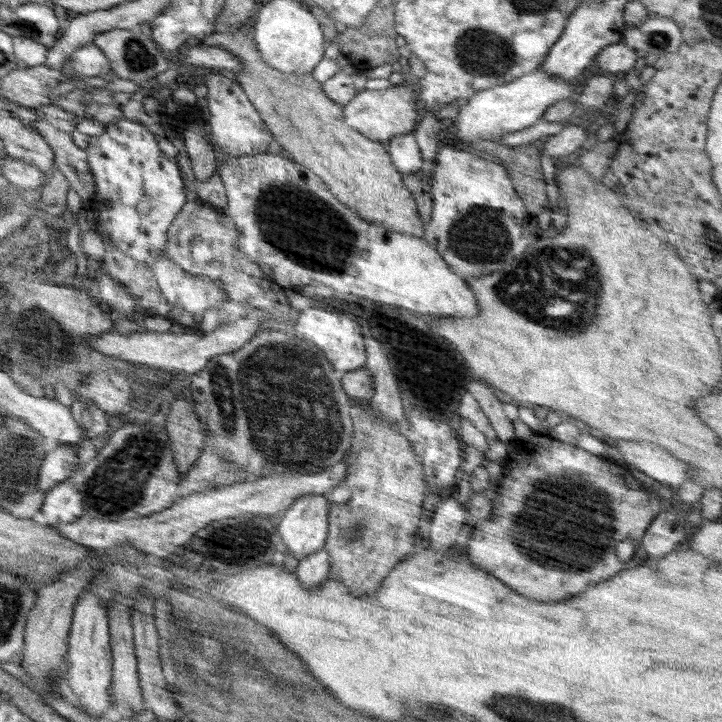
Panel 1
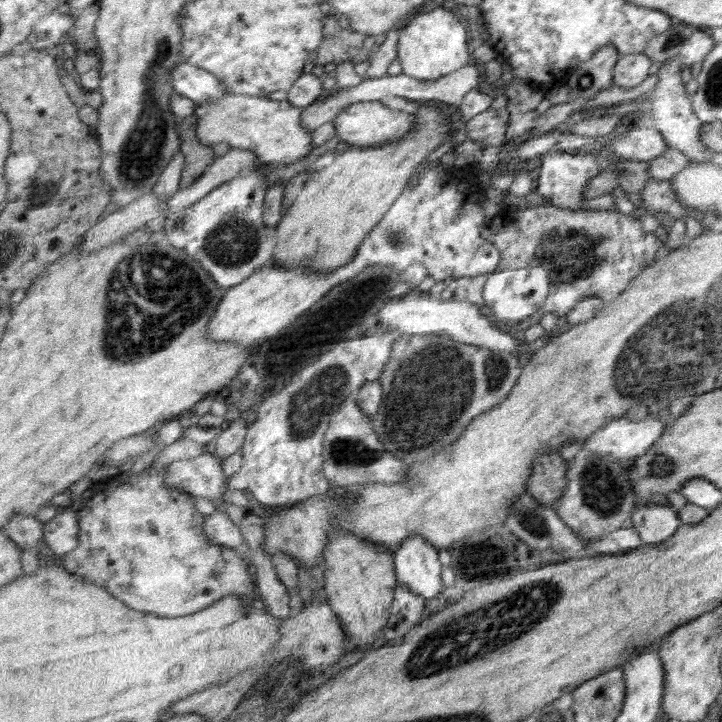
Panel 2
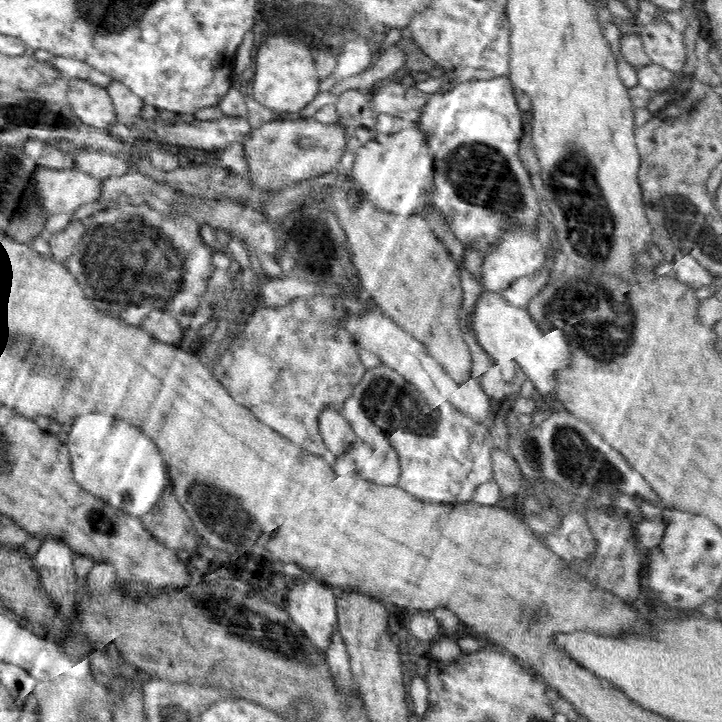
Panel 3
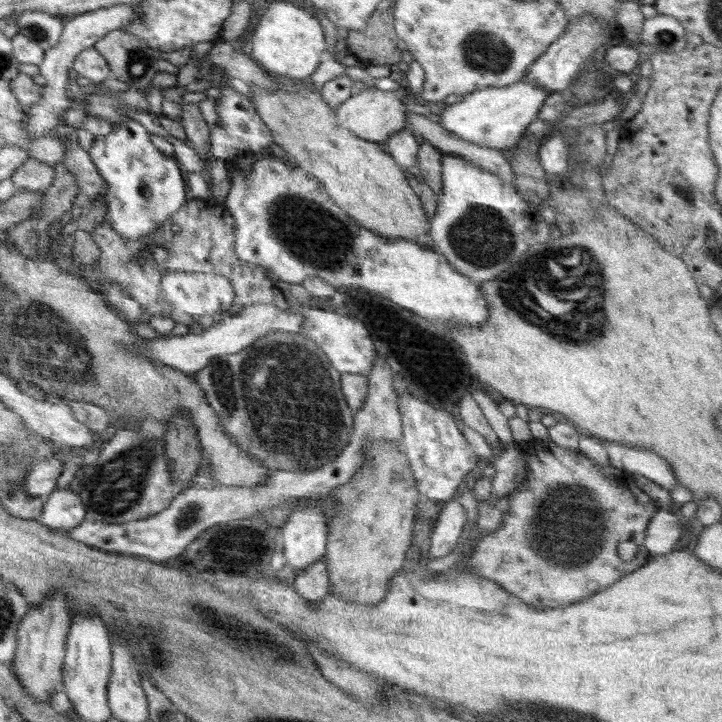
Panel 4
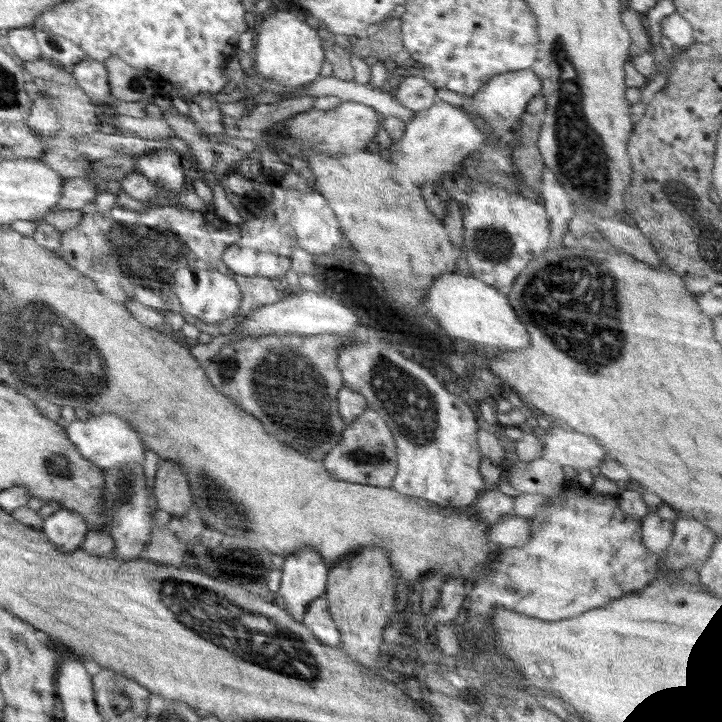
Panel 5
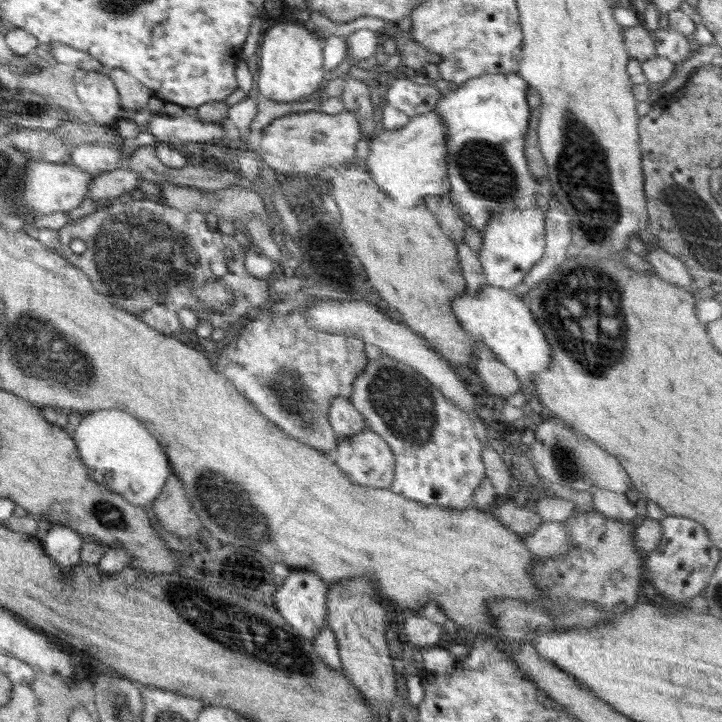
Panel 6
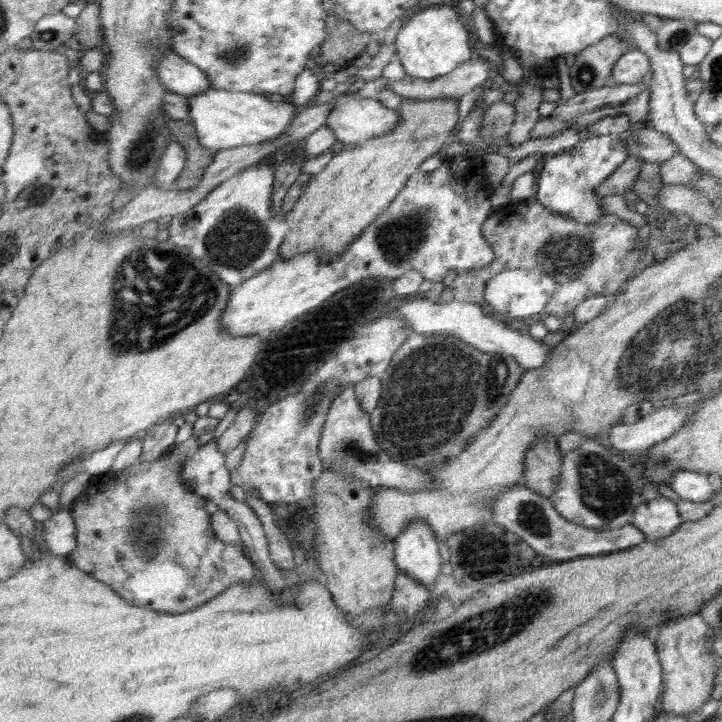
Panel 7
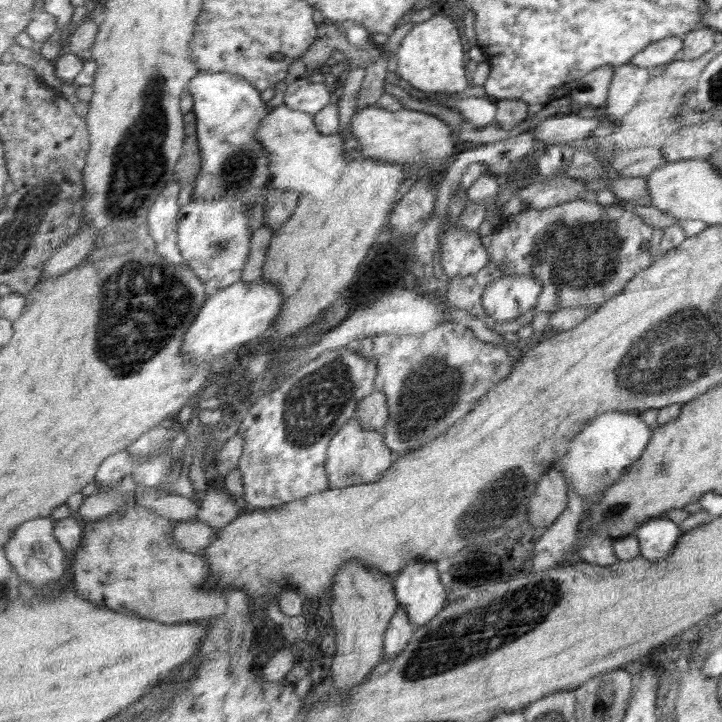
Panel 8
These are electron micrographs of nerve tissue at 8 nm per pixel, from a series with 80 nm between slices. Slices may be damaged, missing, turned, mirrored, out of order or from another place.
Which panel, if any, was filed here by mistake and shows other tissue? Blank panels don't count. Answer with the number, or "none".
none

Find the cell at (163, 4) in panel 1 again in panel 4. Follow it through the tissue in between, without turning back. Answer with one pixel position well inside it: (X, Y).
(81, 32)

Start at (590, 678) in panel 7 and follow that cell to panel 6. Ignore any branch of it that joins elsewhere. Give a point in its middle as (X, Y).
(118, 702)

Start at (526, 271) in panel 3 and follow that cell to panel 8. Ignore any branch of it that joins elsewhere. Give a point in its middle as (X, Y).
(214, 237)

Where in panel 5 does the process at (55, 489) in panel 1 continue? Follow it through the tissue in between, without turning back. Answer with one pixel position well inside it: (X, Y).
(66, 529)

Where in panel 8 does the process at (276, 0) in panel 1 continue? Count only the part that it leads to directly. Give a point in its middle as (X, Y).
(430, 58)

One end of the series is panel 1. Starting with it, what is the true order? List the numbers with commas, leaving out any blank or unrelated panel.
1, 4, 7, 2, 5, 8, 6, 3

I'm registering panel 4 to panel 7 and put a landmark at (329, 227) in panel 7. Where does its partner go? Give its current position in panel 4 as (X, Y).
(392, 227)

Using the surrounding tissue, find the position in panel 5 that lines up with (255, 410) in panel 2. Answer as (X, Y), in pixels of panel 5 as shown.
(466, 410)

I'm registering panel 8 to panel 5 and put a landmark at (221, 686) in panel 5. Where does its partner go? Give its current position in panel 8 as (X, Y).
(500, 686)

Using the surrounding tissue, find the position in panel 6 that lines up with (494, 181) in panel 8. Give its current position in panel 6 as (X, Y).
(227, 181)

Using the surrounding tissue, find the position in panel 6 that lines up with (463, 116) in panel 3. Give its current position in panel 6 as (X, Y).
(470, 111)

